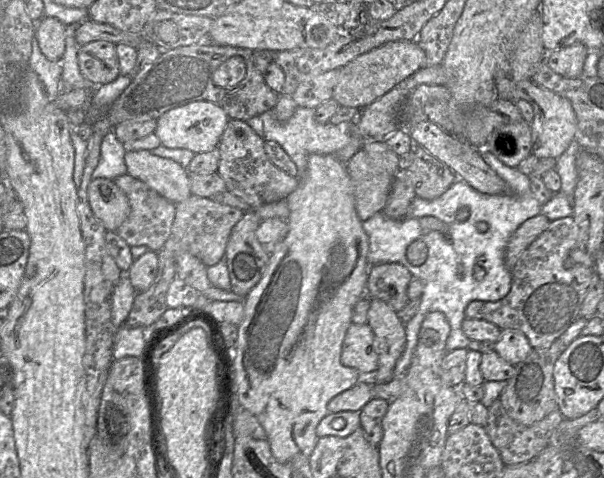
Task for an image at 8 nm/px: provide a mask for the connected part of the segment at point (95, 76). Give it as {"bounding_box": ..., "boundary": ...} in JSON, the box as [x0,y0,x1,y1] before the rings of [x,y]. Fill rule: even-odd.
{"bounding_box":[78,41,121,85],"boundary":[[[93,41],[81,46],[78,64],[81,74],[94,85],[110,83],[121,75],[116,45],[109,41]]]}

